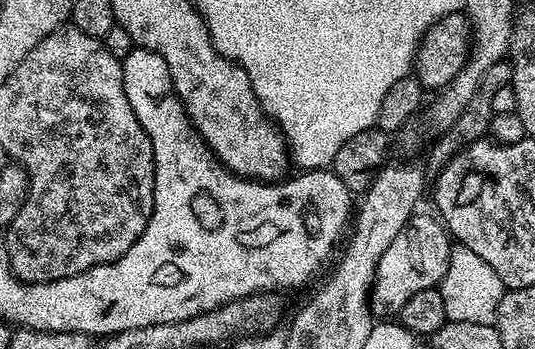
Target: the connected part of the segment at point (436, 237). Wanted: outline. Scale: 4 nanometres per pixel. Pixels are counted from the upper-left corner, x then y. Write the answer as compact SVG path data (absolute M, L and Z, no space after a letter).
M413 216L390 243L390 247L386 247L382 259L376 264L376 281L372 285L370 304L377 318L395 318L413 295L418 295L418 291L437 288L446 275L448 260L454 248L450 234L435 216L420 216Z

